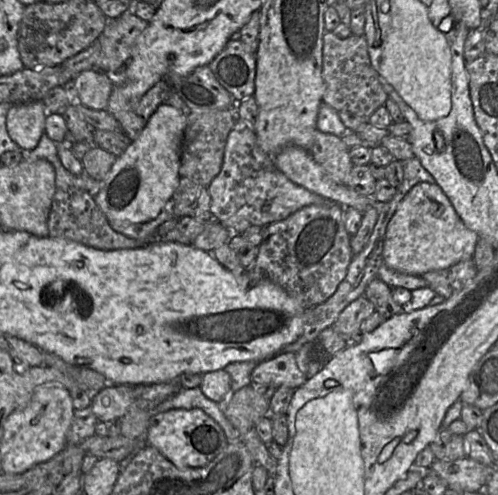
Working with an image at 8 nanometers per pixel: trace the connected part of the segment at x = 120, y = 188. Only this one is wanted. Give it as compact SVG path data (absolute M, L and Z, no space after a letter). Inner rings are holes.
M162 104L149 118L139 137L117 157L95 201L108 221L142 223L155 219L179 184L181 150L187 115Z

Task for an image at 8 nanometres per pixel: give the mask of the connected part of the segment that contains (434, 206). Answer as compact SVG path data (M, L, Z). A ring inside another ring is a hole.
M436 183L416 184L398 204L386 231L383 261L389 268L411 276L449 268L474 256L479 236L468 229L449 198Z

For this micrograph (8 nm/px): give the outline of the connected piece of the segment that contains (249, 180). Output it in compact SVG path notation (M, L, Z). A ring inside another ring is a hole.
M240 118L228 135L221 170L207 188L213 219L233 234L242 234L253 225L281 221L305 206L332 202L288 179L275 165L275 157L259 147L255 132Z

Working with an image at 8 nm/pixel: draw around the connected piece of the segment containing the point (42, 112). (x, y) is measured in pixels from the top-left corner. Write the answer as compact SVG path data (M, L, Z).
M42 101L17 104L9 109L6 118L7 131L10 138L20 146L21 151L33 150L38 145L43 133L45 133L47 114L47 110Z

